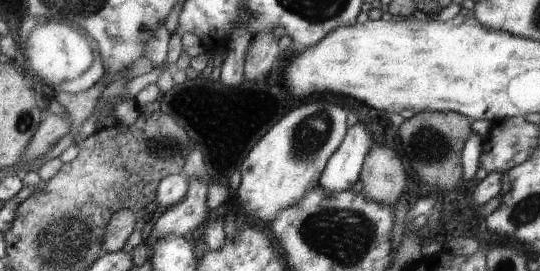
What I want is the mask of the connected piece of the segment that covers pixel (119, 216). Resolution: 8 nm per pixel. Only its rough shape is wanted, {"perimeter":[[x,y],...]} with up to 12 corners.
{"perimeter":[[114,212],[104,226],[101,252],[119,251],[138,214]]}

